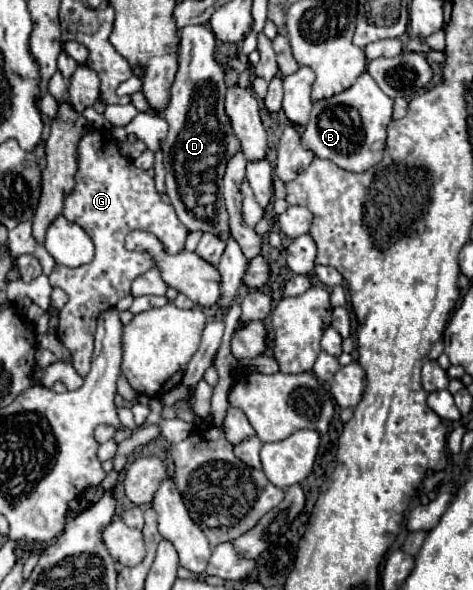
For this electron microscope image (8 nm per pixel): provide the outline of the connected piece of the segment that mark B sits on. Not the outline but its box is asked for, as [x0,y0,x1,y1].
[303,72,393,172]

